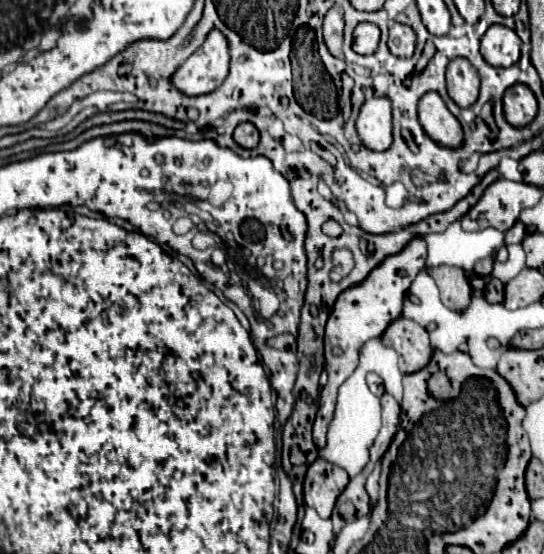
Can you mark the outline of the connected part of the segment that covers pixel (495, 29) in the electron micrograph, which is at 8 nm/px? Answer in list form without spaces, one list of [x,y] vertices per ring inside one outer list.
[[[492,25],[484,37],[480,53],[492,67],[510,67],[520,59],[522,41],[516,31],[504,25]]]

